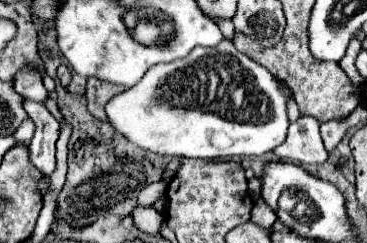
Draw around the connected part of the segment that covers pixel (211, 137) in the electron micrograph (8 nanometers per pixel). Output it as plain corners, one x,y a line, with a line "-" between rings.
222,40
214,48
194,48
180,60
150,68
136,86
116,94
106,104
106,116
112,128
136,146
156,154
184,158
262,156
284,140
290,124
286,98
278,90
276,78
264,66
238,52
230,40

